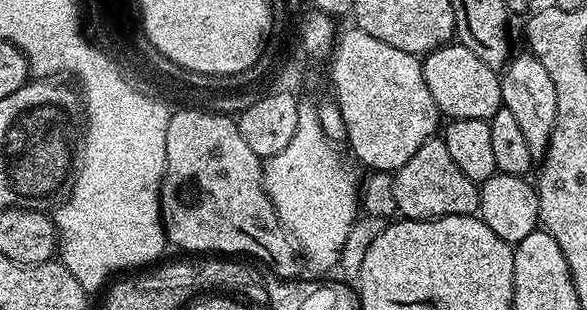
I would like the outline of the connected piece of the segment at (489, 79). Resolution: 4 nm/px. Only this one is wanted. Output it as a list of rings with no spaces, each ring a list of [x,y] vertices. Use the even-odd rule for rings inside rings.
[[[458,44],[440,46],[439,49],[431,51],[422,59],[423,75],[425,84],[429,84],[429,92],[437,104],[440,115],[448,119],[460,118],[461,120],[490,120],[503,105],[501,96],[501,78],[496,67],[485,64],[478,56],[473,56],[469,48]]]

